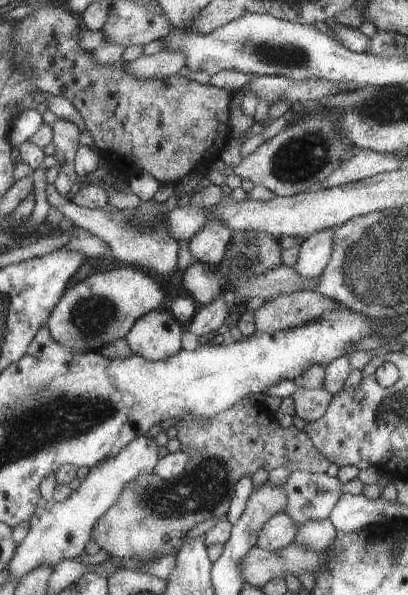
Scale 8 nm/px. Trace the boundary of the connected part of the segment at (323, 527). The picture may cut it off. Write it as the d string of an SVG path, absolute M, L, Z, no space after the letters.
M330 517L321 521L308 520L298 529L295 543L316 551L322 551L332 545L336 533L336 528Z

